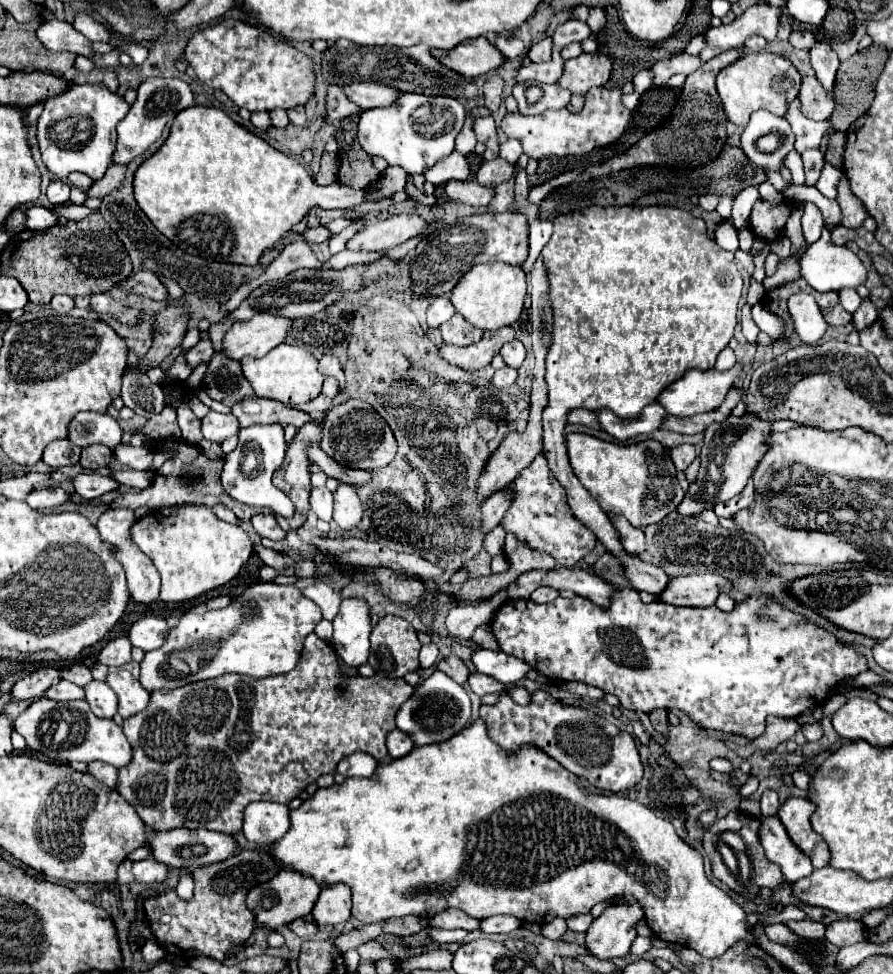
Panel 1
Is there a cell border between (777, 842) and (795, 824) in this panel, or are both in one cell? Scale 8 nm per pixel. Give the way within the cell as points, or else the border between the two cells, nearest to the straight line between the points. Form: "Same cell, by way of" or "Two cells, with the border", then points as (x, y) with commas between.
Two cells, with the border (777, 815), (786, 829), (787, 837), (790, 837), (790, 840), (799, 848), (801, 853), (810, 857), (811, 865), (815, 869)

